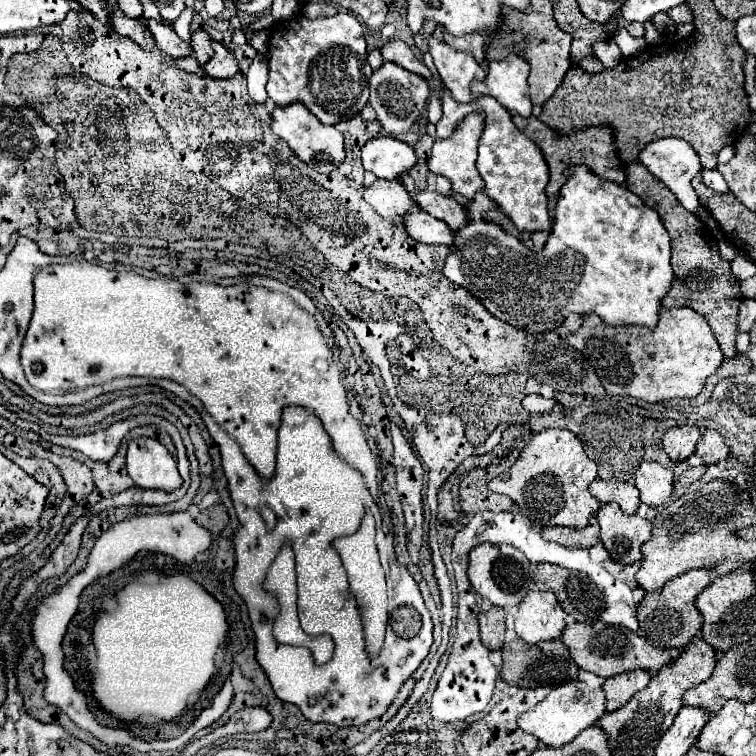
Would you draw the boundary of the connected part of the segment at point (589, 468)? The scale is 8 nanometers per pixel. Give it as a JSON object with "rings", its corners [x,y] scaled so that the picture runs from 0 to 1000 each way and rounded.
{"rings":[[[726,566],[702,579],[687,608],[665,627],[649,635],[647,648],[673,656],[689,677],[716,696],[771,698],[792,675],[792,661],[782,656],[779,640],[790,632],[790,614],[774,603],[763,577],[745,566]]]}

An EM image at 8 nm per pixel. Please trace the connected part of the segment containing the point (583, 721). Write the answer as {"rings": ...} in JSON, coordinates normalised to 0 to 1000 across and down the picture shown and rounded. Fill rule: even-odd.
{"rings":[[[755,902],[755,905],[739,905],[730,907],[730,913],[724,923],[718,923],[708,937],[697,939],[694,944],[687,947],[684,960],[697,968],[705,971],[716,984],[726,987],[726,989],[739,989],[750,981],[755,981],[769,966],[784,960],[795,947],[800,944],[800,921],[798,913],[782,913],[774,902]]]}

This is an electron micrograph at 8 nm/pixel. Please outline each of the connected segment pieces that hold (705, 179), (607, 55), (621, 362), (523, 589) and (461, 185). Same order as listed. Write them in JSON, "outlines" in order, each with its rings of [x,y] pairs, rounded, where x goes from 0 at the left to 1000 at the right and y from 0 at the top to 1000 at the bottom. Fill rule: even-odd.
{"outlines":[[[[930,225],[930,228],[927,228],[927,241],[930,241],[935,249],[943,249],[943,251],[948,251],[948,254],[964,254],[959,235],[956,235],[948,225]]],[[[800,53],[795,58],[787,58],[787,77],[798,85],[798,90],[811,93],[821,79],[821,66],[811,53]]],[[[874,407],[872,426],[864,437],[851,431],[806,431],[790,415],[771,415],[769,421],[769,434],[747,450],[776,474],[800,519],[808,524],[837,524],[861,534],[888,526],[919,526],[935,497],[956,479],[935,423],[914,407]]],[[[634,720],[623,733],[620,733],[620,757],[618,757],[626,780],[644,791],[652,802],[671,804],[671,802],[684,802],[689,794],[697,788],[702,780],[702,767],[700,767],[700,741],[694,738],[692,730],[687,730],[679,722],[663,720],[663,728],[652,720]]],[[[623,148],[618,151],[602,169],[599,180],[597,183],[589,183],[589,185],[575,185],[573,188],[573,198],[570,198],[570,209],[567,209],[567,225],[573,230],[583,230],[589,233],[599,251],[604,257],[612,257],[615,262],[626,265],[628,254],[639,251],[642,241],[636,238],[631,222],[628,222],[628,212],[631,212],[631,190],[634,190],[634,183],[636,183],[636,175],[639,175],[639,159],[642,159],[642,151],[639,148]]]]}

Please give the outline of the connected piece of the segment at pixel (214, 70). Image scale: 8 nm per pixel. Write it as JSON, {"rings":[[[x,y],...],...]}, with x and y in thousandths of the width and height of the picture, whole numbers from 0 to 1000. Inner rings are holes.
{"rings":[[[282,56],[282,77],[269,87],[271,98],[279,103],[308,103],[313,98],[313,79],[306,71],[306,66],[300,66],[295,58]]]}

